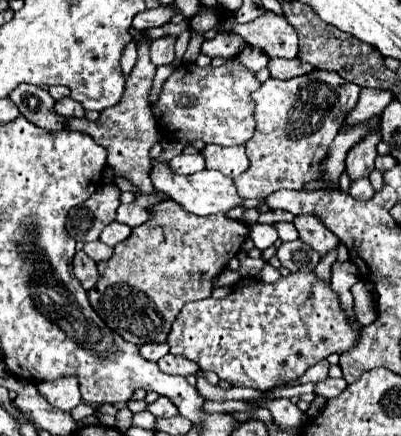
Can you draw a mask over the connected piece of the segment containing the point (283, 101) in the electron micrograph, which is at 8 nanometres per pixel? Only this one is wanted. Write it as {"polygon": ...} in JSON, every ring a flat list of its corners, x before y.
{"polygon":[[315,69,307,75,279,81,265,81,255,93,257,127,245,143,249,169,234,179,245,199,267,199,281,189,303,189,309,181,319,181,319,165,327,157,327,145,339,133,345,115,355,107,361,87,345,81,339,73]]}

